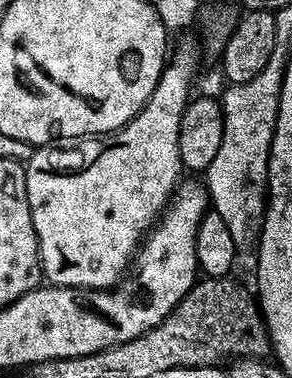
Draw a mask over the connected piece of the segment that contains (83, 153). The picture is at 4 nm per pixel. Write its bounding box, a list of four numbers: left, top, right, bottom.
[26,75,192,290]

